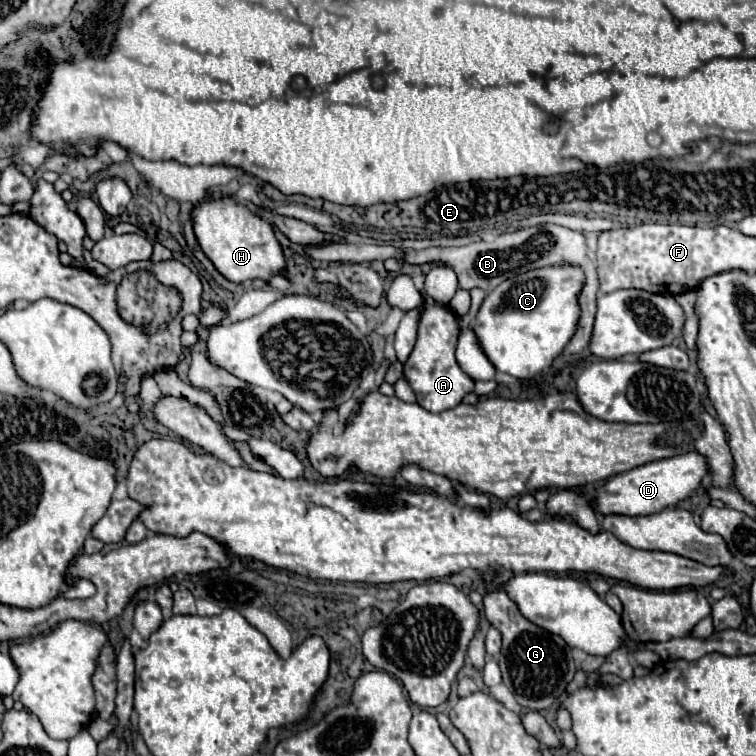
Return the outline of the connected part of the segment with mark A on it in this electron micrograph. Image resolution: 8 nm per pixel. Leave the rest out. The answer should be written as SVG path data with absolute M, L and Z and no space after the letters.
M424 302L420 324L418 324L418 340L416 346L404 364L404 376L410 382L418 404L430 412L444 412L462 402L466 394L474 390L474 380L458 366L456 362L456 344L460 336L458 316L450 306L440 306L436 302Z

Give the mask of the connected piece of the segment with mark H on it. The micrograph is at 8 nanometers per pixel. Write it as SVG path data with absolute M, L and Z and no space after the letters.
M206 196L192 212L194 232L202 252L212 260L216 270L230 282L244 284L248 280L270 282L270 278L286 274L286 258L278 244L272 226L256 216L250 208L232 198Z

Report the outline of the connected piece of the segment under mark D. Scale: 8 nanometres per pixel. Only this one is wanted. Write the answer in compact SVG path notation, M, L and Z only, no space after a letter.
M686 452L680 456L648 462L634 470L622 472L610 478L596 494L596 512L606 514L626 514L626 516L640 516L640 514L654 514L668 506L676 506L678 502L690 498L698 486L702 484L704 476L708 476L708 460L700 452Z

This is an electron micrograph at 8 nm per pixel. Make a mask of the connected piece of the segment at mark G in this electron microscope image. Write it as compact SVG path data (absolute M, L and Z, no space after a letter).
M492 588L484 594L484 612L488 622L502 634L502 652L498 656L498 664L504 684L514 694L516 702L528 710L544 710L554 706L576 672L572 650L568 670L568 644L560 636L554 636L526 620L520 614L518 604L502 588Z

